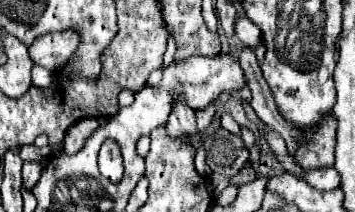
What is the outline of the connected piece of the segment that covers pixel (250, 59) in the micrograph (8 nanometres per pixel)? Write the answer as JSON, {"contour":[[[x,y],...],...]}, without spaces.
{"contour":[[[245,48],[240,54],[239,62],[244,70],[248,86],[252,93],[252,99],[250,101],[252,108],[262,121],[266,121],[274,131],[278,131],[278,133],[286,139],[288,151],[294,155],[298,131],[294,131],[294,129],[278,115],[274,97],[267,82],[262,76],[255,52]]]}

